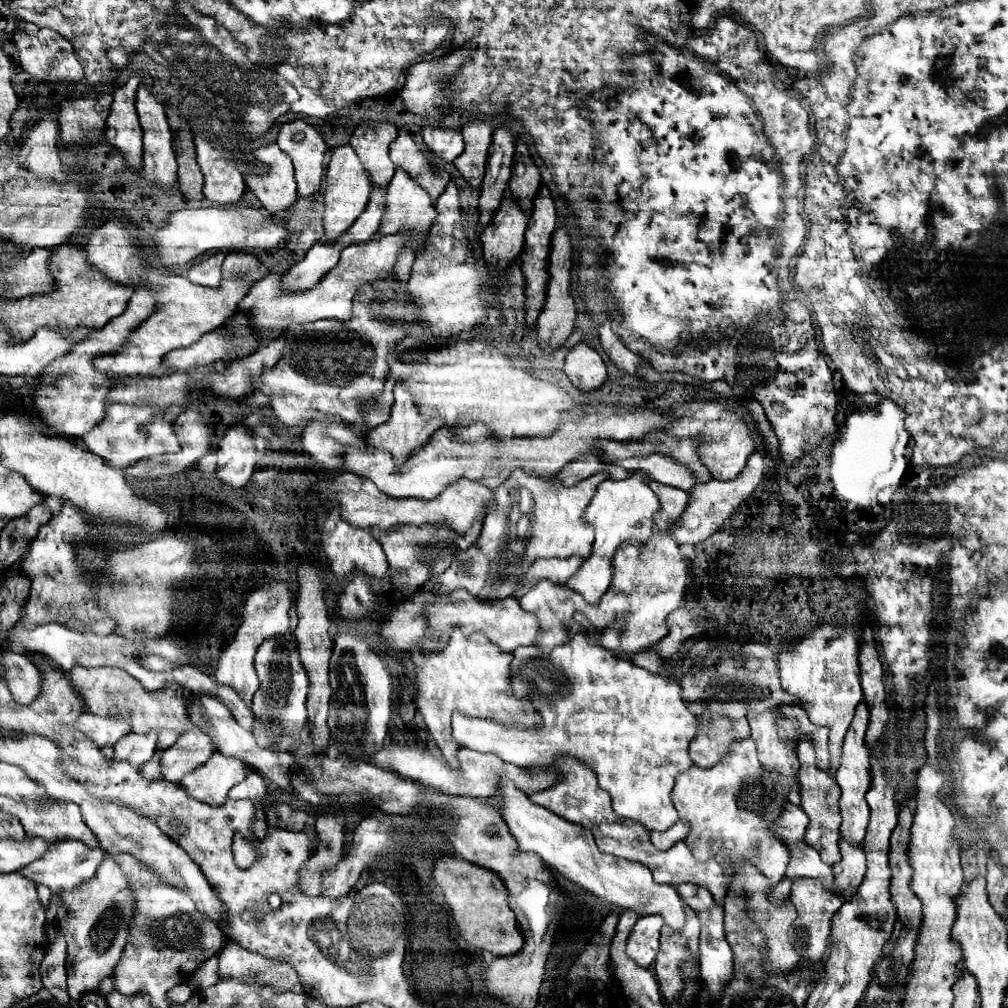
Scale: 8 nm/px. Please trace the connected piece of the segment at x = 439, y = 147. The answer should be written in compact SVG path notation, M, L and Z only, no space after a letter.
M424 127L422 139L428 145L430 151L434 151L438 157L452 161L458 157L464 149L464 141L458 129L446 129L446 127Z

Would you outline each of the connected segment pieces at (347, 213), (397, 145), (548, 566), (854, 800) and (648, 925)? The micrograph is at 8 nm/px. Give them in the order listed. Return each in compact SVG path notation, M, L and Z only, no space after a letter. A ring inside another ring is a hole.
M340 145L332 151L330 165L326 169L326 193L324 193L324 231L326 239L338 239L352 223L354 219L364 211L370 191L372 191L372 181L370 173L364 171L364 165L356 151L350 145Z
M404 129L398 131L398 137L390 145L390 159L396 167L404 167L404 171L408 171L428 191L428 195L432 195L434 201L450 179L450 173L438 165L440 159L426 157L414 137Z
M570 555L568 559L536 559L528 573L524 577L518 579L516 589L514 589L514 597L522 597L528 587L532 587L532 583L540 581L540 579L550 579L552 583L560 585L560 587L568 587L568 579L582 567L584 559L578 555Z
M860 701L856 707L856 715L852 725L848 727L848 733L844 737L844 745L842 745L842 757L840 757L840 767L836 771L836 783L840 785L840 813L842 813L842 827L840 833L850 841L850 843L862 843L864 841L864 833L868 827L868 817L870 817L870 809L868 803L864 799L868 787L870 787L870 779L868 779L868 749L864 747L864 733L868 727L868 705L866 701Z
M644 915L636 921L630 937L626 953L640 967L650 967L658 953L658 937L664 921L660 915Z

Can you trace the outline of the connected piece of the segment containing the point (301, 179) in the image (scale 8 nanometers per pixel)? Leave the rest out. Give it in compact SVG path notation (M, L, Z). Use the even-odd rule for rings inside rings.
M304 121L284 123L278 133L276 145L290 155L296 173L298 195L308 197L320 189L324 173L326 143L322 135ZM302 137L302 139L300 139Z

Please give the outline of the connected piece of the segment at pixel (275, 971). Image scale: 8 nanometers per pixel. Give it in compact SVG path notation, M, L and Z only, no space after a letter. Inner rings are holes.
M228 941L218 957L218 975L236 975L236 979L244 979L244 975L256 975L262 985L276 987L276 991L306 993L296 971L286 961L270 961L260 953L244 949L236 941Z

